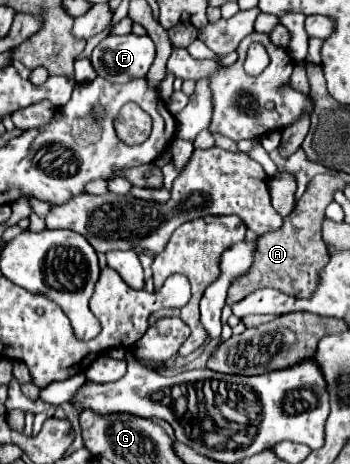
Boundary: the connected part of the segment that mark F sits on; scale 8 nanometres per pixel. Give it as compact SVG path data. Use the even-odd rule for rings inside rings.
M108 35L102 39L92 55L92 67L98 77L110 83L128 83L148 73L156 57L154 41L148 35Z

